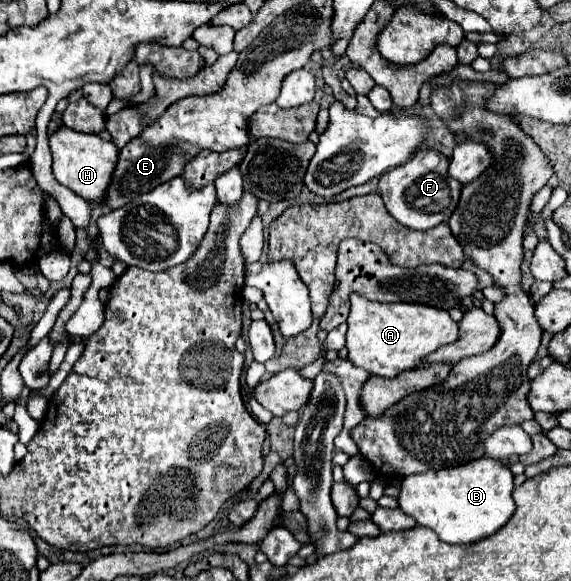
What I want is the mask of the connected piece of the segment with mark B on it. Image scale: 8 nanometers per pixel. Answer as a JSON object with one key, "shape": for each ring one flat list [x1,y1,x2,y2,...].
{"shape":[[482,456,482,458,478,458,474,462,466,462,462,466,454,466,454,468,446,468,446,470,438,470,438,472,428,470,426,474,412,474,412,476,404,478,402,486,400,486,398,504,420,526,432,528,440,536,440,540,444,540,448,544,472,544,486,536,492,536,516,512,516,504,512,500,512,490,514,490,512,480,514,480,514,476,506,466,502,466,498,460,492,460,490,456]]}

